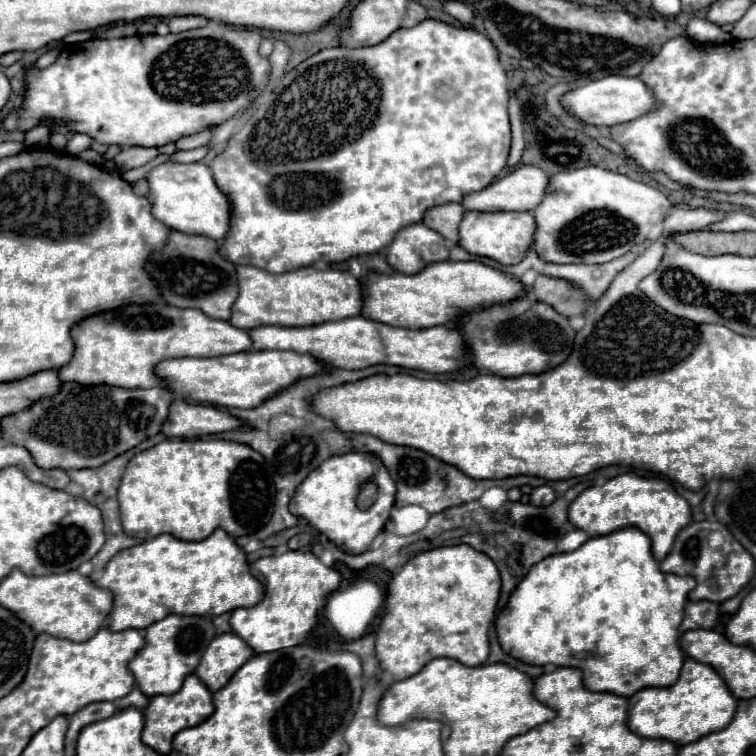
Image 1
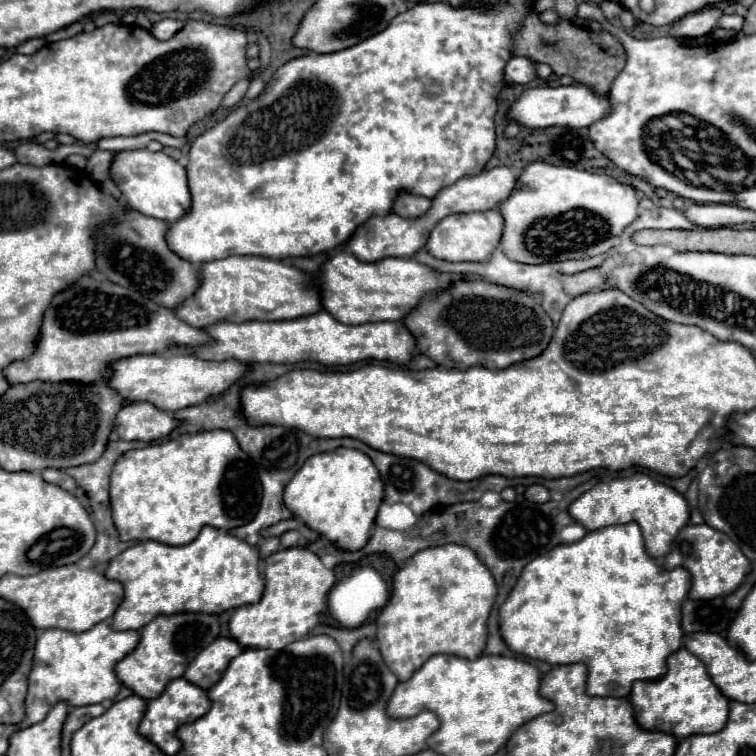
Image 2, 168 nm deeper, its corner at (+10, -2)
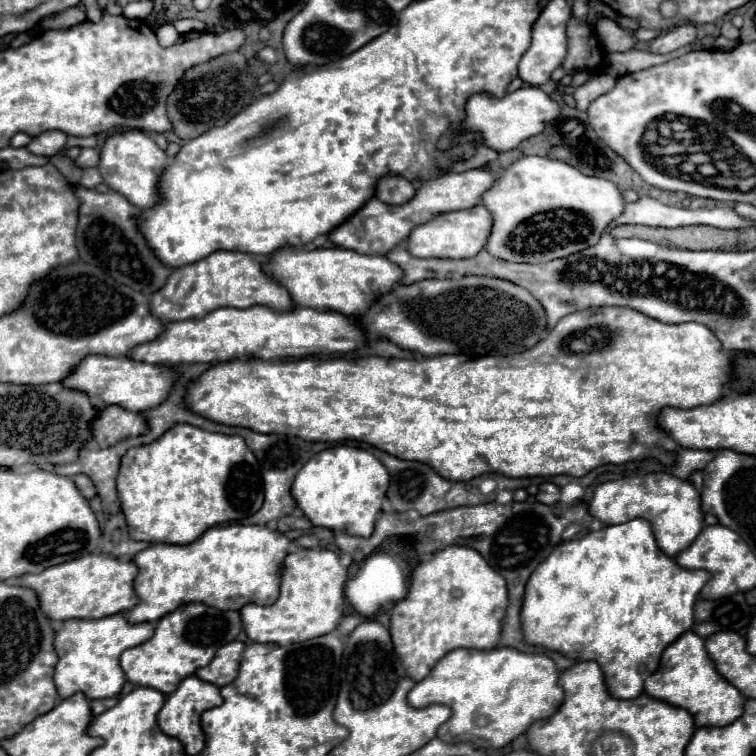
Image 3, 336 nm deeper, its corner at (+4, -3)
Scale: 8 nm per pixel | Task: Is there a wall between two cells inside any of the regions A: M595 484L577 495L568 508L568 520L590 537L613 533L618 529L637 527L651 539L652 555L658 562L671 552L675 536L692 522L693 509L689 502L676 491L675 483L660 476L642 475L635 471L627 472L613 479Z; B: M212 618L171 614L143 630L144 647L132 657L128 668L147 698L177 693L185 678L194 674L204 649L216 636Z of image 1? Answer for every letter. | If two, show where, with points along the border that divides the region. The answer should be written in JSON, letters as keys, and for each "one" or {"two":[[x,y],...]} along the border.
{"A":"one","B":"one"}

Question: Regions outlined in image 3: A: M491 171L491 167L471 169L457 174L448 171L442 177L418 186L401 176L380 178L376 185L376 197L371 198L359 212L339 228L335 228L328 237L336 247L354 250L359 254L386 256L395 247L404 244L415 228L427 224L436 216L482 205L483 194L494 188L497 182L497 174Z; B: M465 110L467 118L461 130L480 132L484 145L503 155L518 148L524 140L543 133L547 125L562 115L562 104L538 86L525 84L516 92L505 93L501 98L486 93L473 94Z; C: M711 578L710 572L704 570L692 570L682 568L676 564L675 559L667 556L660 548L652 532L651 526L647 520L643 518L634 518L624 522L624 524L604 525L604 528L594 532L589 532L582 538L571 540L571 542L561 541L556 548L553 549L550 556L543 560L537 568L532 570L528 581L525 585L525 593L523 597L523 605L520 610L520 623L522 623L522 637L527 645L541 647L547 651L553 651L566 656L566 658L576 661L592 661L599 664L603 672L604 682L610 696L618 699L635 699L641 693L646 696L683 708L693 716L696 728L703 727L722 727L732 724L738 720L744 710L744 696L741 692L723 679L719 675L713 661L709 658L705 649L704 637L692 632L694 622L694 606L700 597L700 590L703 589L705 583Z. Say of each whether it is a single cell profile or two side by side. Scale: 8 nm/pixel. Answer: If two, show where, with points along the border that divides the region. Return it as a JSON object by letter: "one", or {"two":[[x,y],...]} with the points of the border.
{"A":{"two":[[417,186],[414,196],[401,205],[385,203],[376,197]]},"B":"one","C":{"two":[[691,631],[687,631],[677,637],[662,652],[658,668],[643,683],[644,692]]}}

